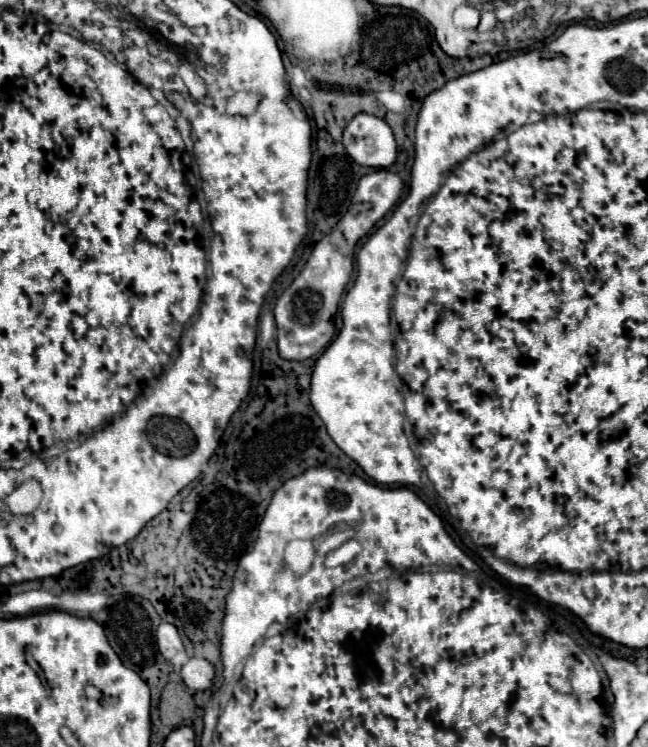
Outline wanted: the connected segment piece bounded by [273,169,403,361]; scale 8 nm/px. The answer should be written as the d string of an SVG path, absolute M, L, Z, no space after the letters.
M387 169L363 175L357 191L351 199L349 211L341 221L315 245L305 269L299 277L285 289L285 293L275 303L277 321L277 347L283 359L305 361L315 353L321 353L335 333L335 313L339 309L341 295L349 283L353 271L353 251L361 237L369 234L373 225L385 217L385 213L397 203L403 189L403 181Z

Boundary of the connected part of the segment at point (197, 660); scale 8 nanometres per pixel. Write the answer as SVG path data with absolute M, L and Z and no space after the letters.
M191 657L183 667L181 667L181 679L185 681L185 685L189 689L195 689L195 691L203 691L207 687L211 687L213 683L213 677L215 677L215 669L213 665L203 659L203 657Z

